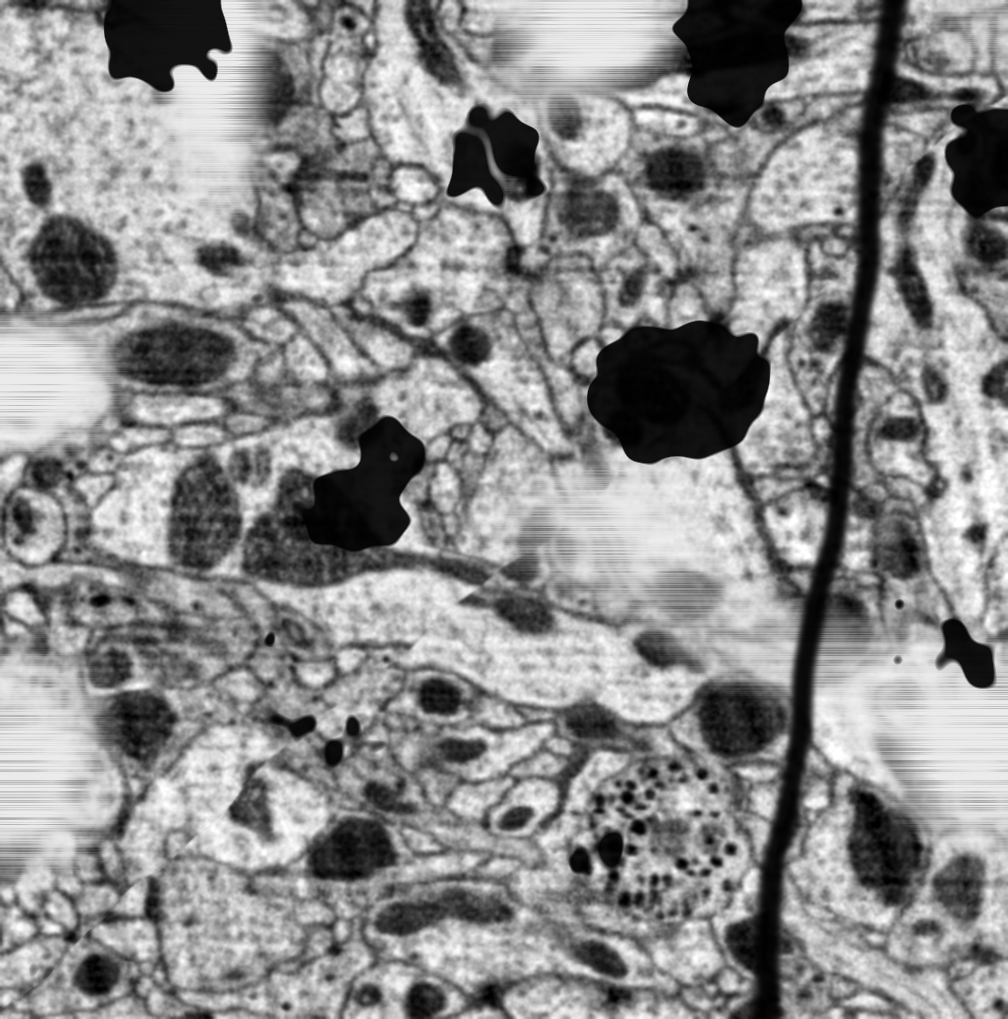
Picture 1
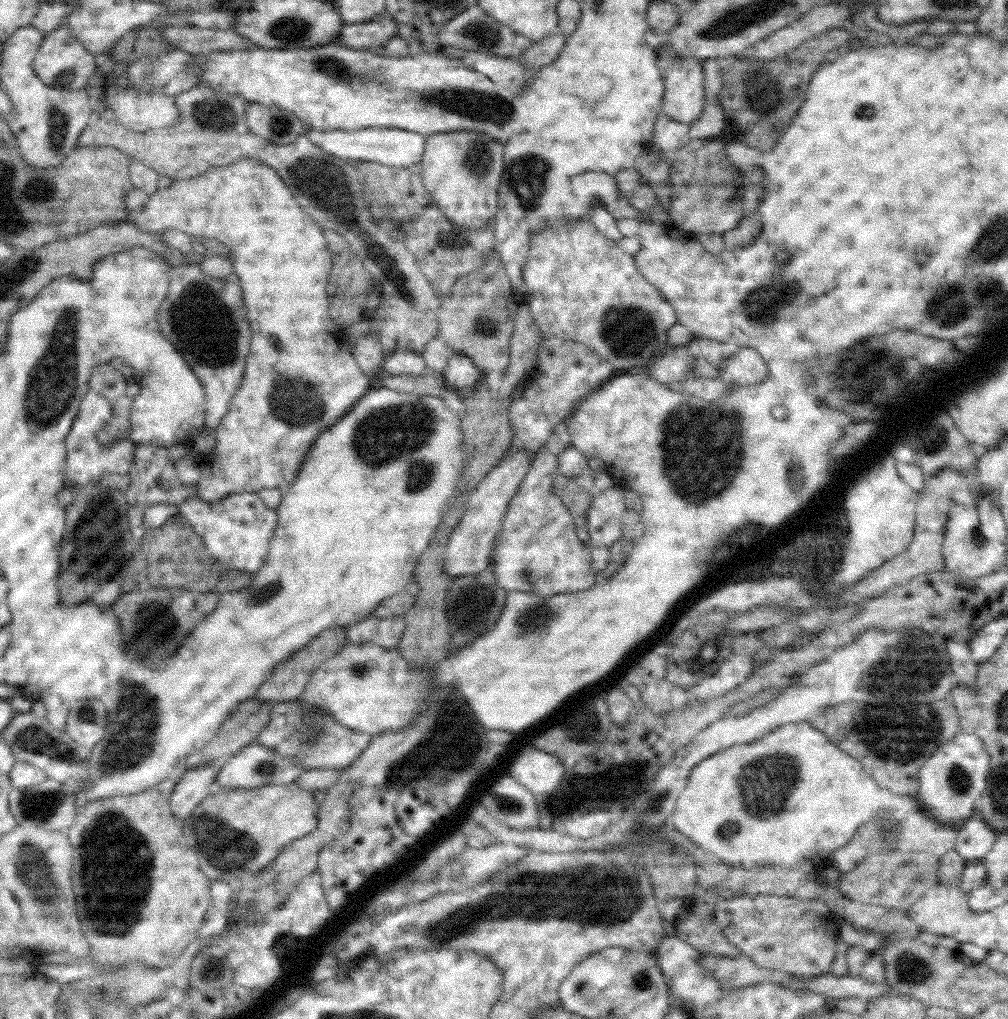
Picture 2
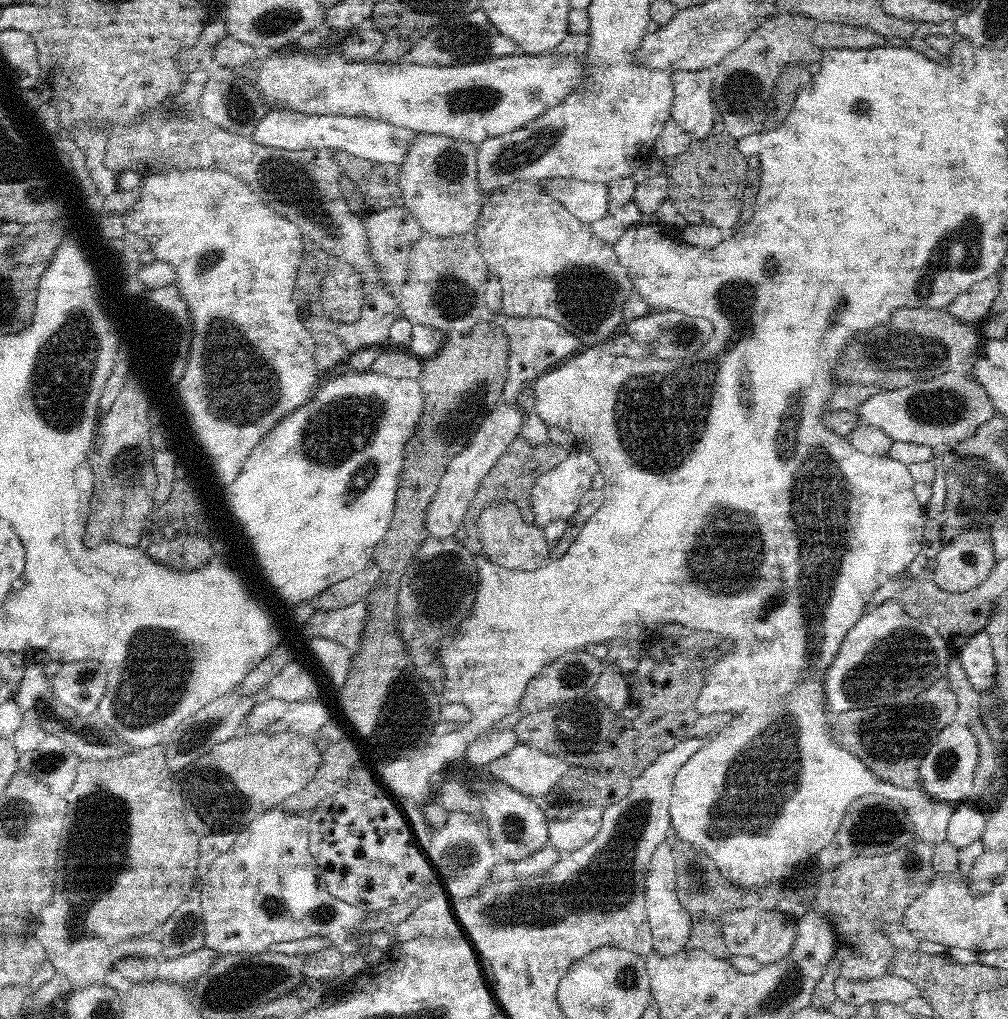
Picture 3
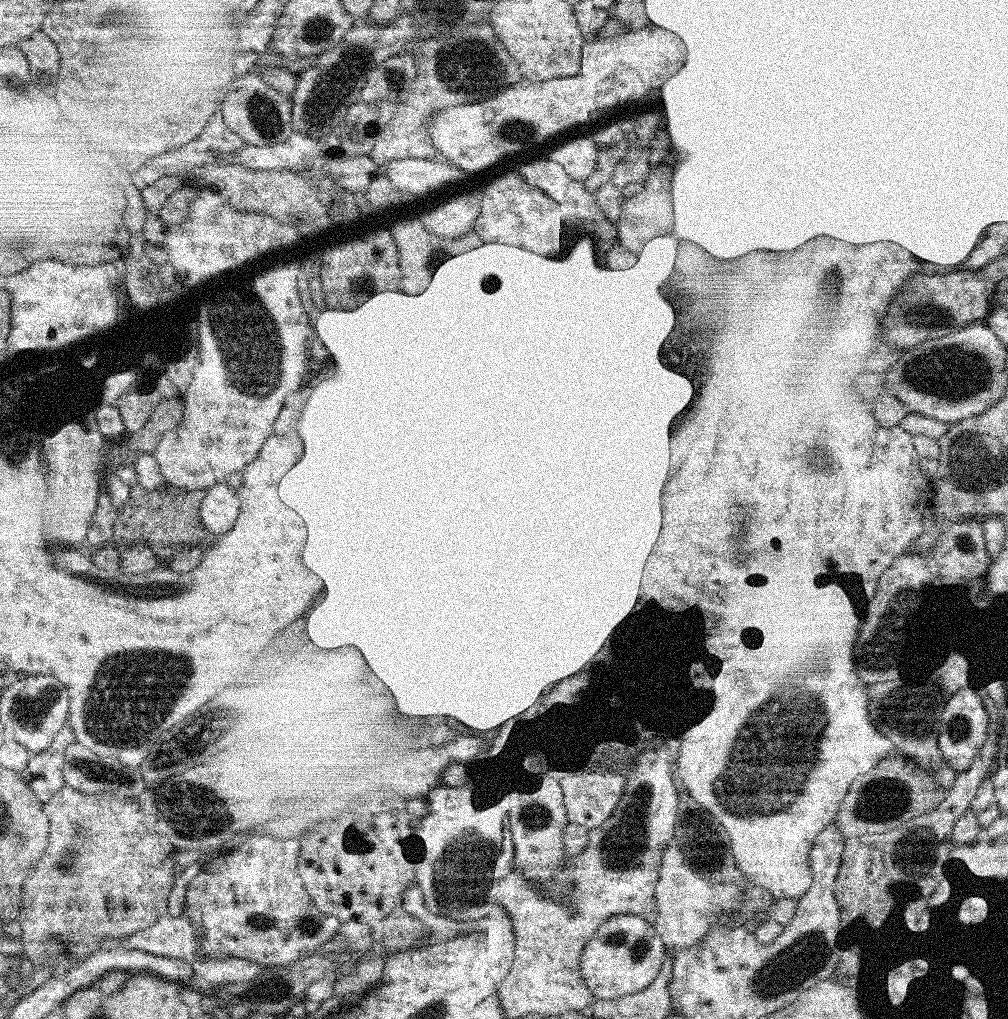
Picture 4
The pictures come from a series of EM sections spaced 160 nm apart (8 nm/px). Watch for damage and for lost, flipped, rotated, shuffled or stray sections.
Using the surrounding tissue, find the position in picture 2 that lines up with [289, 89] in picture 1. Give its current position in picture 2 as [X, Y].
[730, 96]

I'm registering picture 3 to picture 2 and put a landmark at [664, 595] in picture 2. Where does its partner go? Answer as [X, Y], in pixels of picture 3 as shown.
[623, 570]

